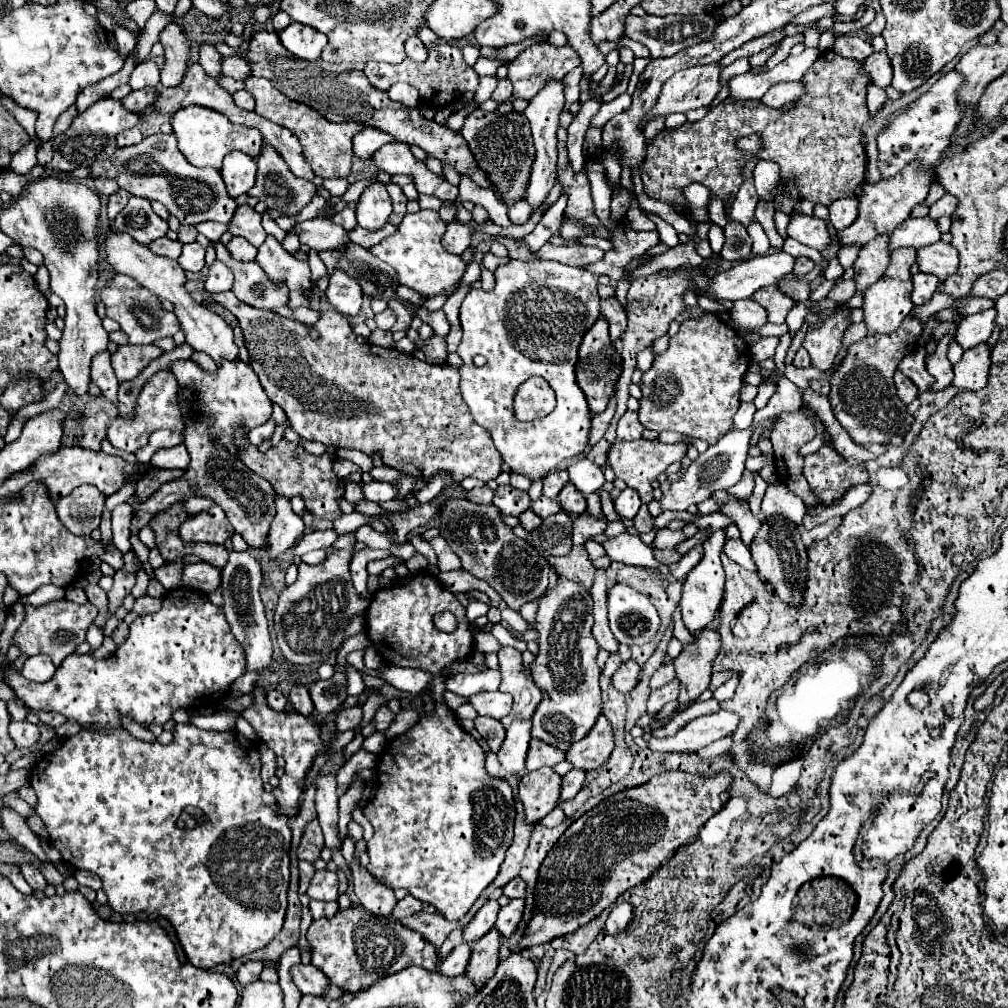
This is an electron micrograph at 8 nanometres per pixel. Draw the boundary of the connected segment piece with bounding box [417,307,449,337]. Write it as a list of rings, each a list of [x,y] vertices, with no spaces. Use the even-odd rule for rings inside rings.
[[[417,307],[417,317],[421,317],[425,323],[429,323],[429,325],[433,327],[435,335],[439,335],[439,337],[447,337],[447,335],[449,335],[449,323],[447,323],[443,311],[433,311],[433,313],[429,313],[429,311]]]

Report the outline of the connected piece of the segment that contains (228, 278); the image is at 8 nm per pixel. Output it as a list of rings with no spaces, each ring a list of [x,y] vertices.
[[[215,259],[213,265],[209,267],[207,281],[205,281],[205,289],[209,293],[221,293],[221,291],[229,291],[231,285],[233,285],[231,269],[225,263],[221,263],[219,259]]]

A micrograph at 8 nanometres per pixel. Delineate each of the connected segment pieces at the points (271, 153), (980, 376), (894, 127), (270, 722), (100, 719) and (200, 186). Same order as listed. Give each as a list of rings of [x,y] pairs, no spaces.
[[[263,143],[257,165],[257,183],[247,191],[247,195],[257,197],[269,209],[281,209],[295,215],[317,193],[317,187],[311,181],[291,175],[283,163],[283,157],[275,153],[275,149],[267,147],[267,143]]]
[[[979,343],[973,349],[967,349],[957,365],[953,365],[955,377],[953,385],[959,389],[977,391],[987,385],[987,375],[991,367],[991,351],[987,343]]]
[[[957,71],[945,73],[879,135],[879,171],[883,179],[899,173],[913,157],[919,157],[923,167],[935,167],[939,163],[941,151],[951,143],[955,127],[959,127],[959,119],[963,119],[963,107],[959,107],[959,83],[963,83],[963,79],[959,79]]]
[[[255,685],[253,691],[249,693],[253,697],[253,703],[241,713],[251,727],[255,729],[255,733],[261,737],[261,741],[277,755],[285,759],[285,775],[283,781],[279,783],[277,789],[273,789],[275,801],[277,801],[277,809],[279,815],[287,815],[287,817],[295,817],[299,813],[299,801],[303,795],[303,783],[305,777],[309,773],[309,769],[313,767],[315,757],[327,749],[327,743],[323,743],[321,739],[321,725],[317,721],[315,715],[299,715],[295,711],[273,711],[271,707],[267,707],[267,691],[261,685]]]
[[[187,599],[163,605],[163,609],[155,615],[137,617],[135,623],[129,625],[127,639],[121,645],[117,645],[115,655],[107,659],[95,659],[91,653],[87,655],[73,653],[61,663],[61,667],[57,667],[53,681],[31,683],[23,679],[21,673],[7,671],[7,685],[13,687],[17,697],[27,707],[61,713],[67,719],[77,721],[83,729],[91,731],[119,729],[123,727],[123,717],[131,717],[135,723],[143,727],[163,725],[173,717],[177,709],[193,709],[199,707],[201,703],[213,703],[227,695],[233,681],[237,681],[247,671],[247,659],[243,655],[243,647],[239,647],[239,641],[231,635],[231,627],[221,607],[213,605],[209,599],[193,599],[195,603],[185,601]]]
[[[155,133],[145,137],[139,145],[119,147],[111,159],[93,163],[91,171],[91,177],[115,179],[119,187],[131,195],[163,203],[167,211],[181,221],[181,225],[197,225],[201,221],[227,223],[237,209],[235,199],[227,195],[221,173],[213,167],[195,167],[187,163],[173,135]]]

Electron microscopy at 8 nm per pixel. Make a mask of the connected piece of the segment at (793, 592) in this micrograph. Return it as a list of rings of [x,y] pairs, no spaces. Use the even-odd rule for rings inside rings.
[[[767,517],[751,543],[751,555],[761,579],[771,585],[773,593],[787,605],[801,607],[807,585],[807,547],[801,541],[797,525],[785,517]]]

